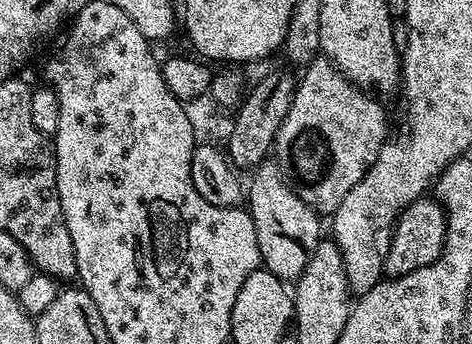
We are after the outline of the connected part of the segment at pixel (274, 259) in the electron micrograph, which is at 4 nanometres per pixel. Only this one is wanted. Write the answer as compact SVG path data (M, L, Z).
M262 162L252 169L251 175L253 181L247 184L247 211L255 222L255 238L259 238L261 263L279 279L296 282L303 274L315 246L323 238L322 217L317 209L295 194L276 163Z

